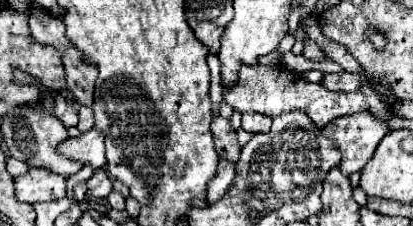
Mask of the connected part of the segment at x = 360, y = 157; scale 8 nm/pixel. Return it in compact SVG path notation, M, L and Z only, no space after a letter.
M369 110L341 116L323 128L323 134L335 140L343 154L339 170L345 176L361 172L361 168L369 162L377 144L387 132L391 132L389 124L373 116Z

